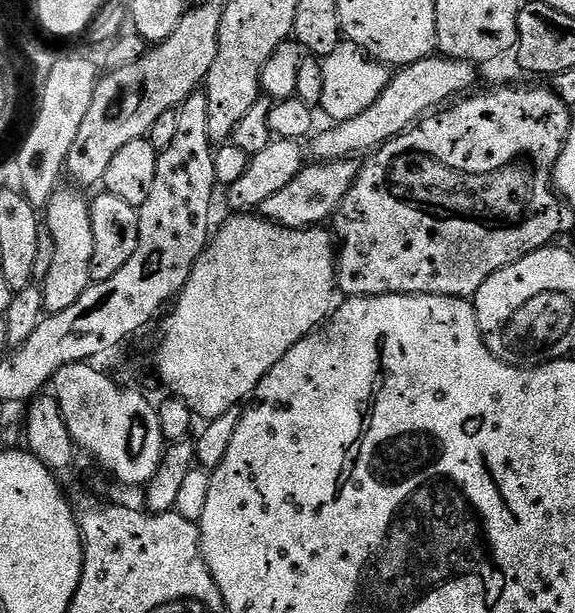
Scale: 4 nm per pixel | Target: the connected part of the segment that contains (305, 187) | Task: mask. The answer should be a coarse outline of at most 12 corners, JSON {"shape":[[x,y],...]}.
{"shape":[[355,160],[305,164],[258,213],[311,229],[335,218],[354,187]]}

